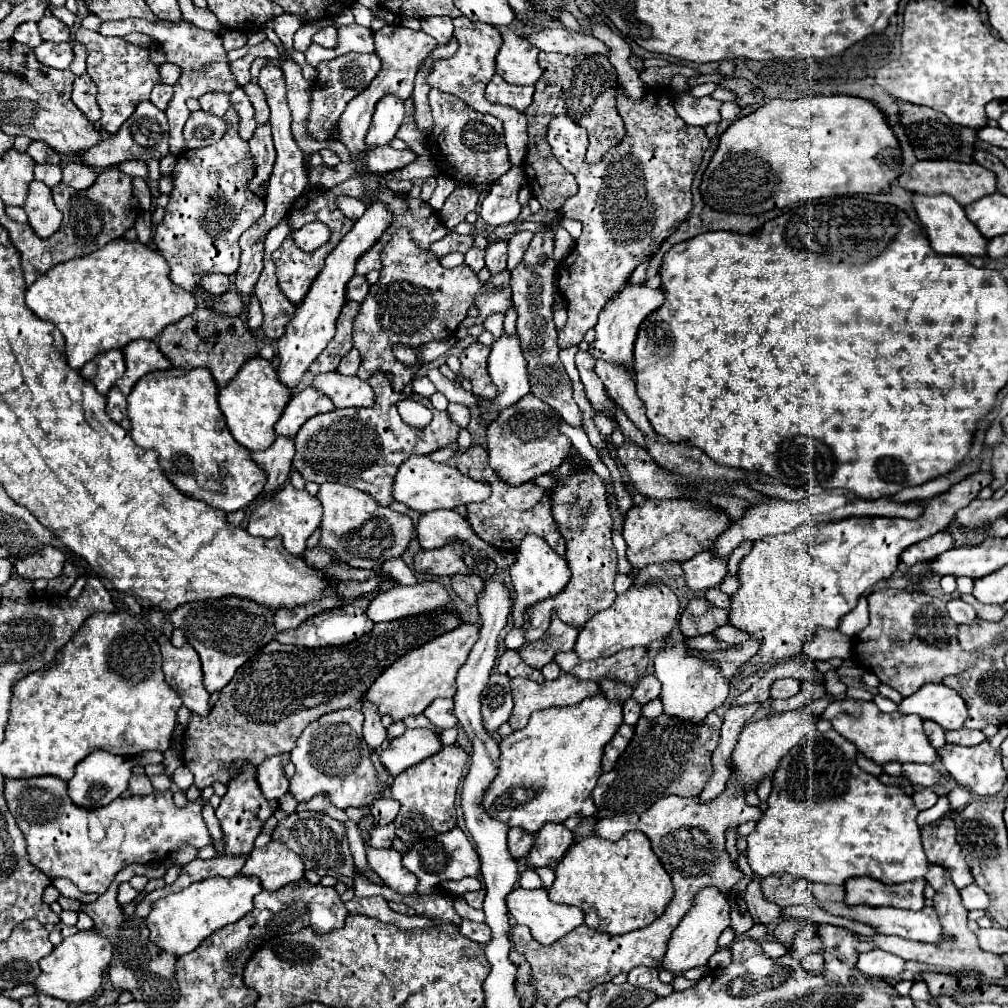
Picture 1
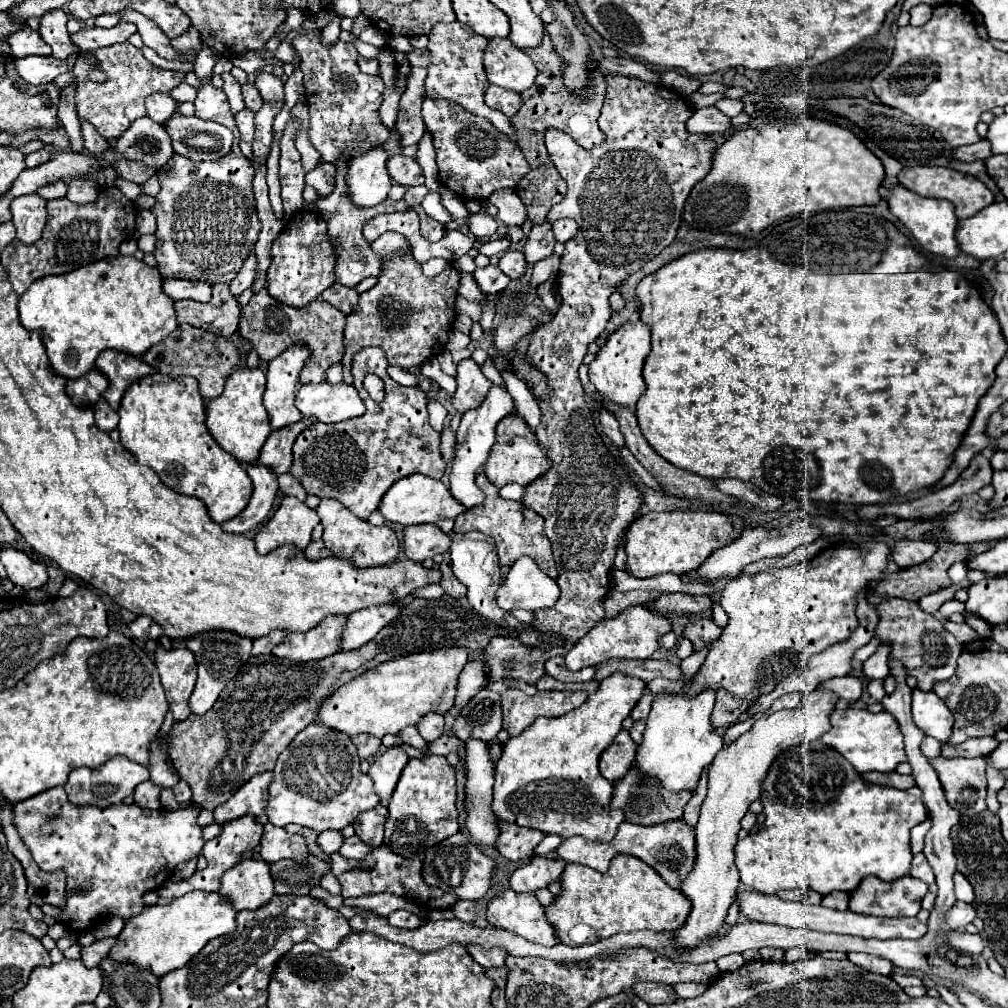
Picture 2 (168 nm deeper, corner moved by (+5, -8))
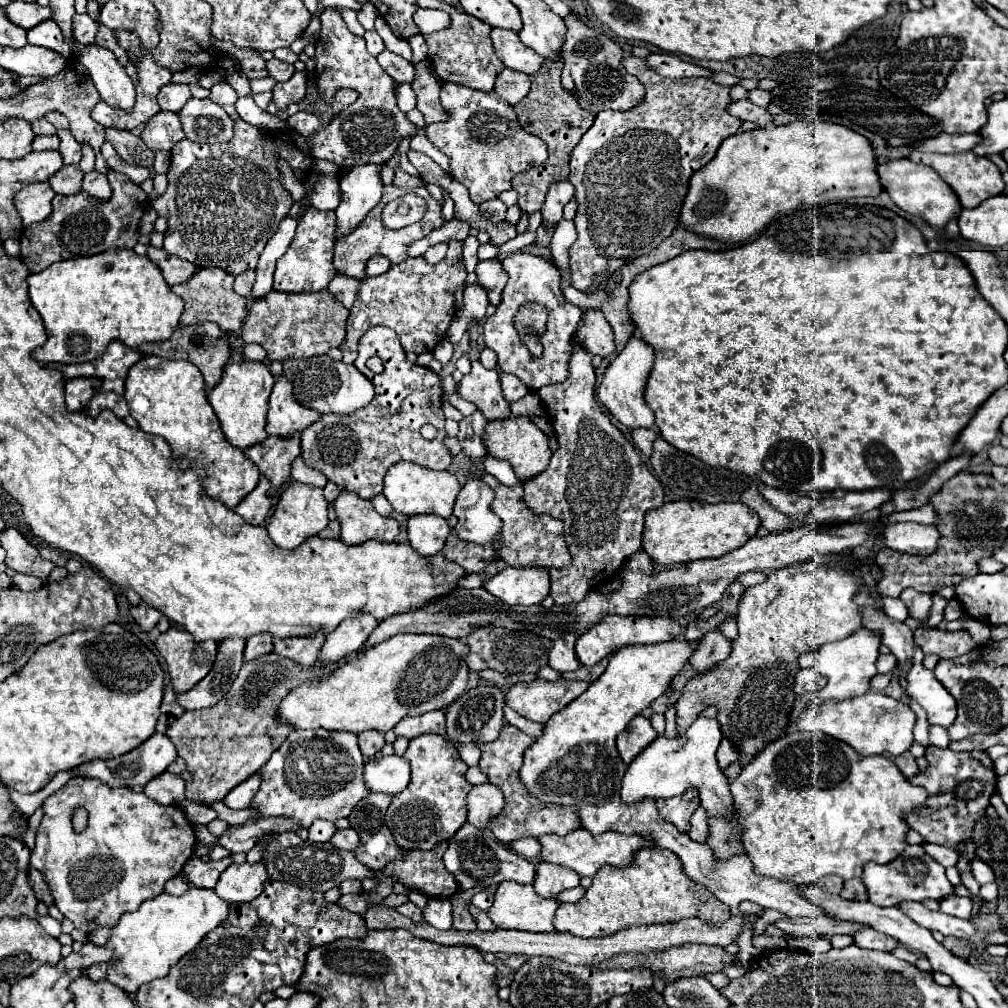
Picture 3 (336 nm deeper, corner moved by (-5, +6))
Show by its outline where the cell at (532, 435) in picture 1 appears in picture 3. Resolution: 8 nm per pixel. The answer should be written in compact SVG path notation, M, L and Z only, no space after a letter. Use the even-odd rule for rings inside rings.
M509 417L505 421L491 421L485 429L483 443L485 443L489 455L509 461L515 475L521 481L529 481L537 473L543 473L551 459L551 449L547 445L545 433L527 417Z

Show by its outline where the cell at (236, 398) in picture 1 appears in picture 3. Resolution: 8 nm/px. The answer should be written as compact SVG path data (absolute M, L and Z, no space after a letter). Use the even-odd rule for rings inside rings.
M239 361L239 363L227 363L223 369L221 381L207 393L207 401L211 403L215 415L221 421L221 429L227 437L227 441L237 449L247 449L251 445L261 443L267 423L267 401L273 389L273 375L265 363L257 361Z

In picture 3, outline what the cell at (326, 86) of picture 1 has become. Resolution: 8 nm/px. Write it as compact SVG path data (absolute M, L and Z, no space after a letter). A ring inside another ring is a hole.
M327 7L319 19L321 35L315 45L317 87L327 97L331 97L341 87L351 87L359 91L359 99L341 111L329 125L323 125L319 117L291 117L289 123L293 123L301 135L309 135L313 139L311 155L315 159L331 161L341 169L367 163L387 163L403 139L417 135L417 127L397 107L395 81L391 75L383 73L383 69L377 65L377 59L369 55L365 39L355 37L347 29L339 9Z

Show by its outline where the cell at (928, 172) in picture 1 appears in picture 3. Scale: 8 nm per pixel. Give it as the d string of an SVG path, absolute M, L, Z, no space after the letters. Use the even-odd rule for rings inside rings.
M913 149L909 159L917 161L917 163L931 165L941 175L941 179L955 191L955 195L957 195L957 199L959 199L963 209L973 209L981 201L985 201L989 197L995 197L995 195L1001 195L1003 189L1005 189L1005 183L1003 183L1003 177L999 173L999 167L993 161L985 159L985 157L977 157L973 151L971 153L941 155L941 153L923 153L923 151Z

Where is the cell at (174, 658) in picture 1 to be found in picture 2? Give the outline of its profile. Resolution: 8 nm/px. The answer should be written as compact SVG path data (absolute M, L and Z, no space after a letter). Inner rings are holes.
M159 645L155 651L155 665L161 675L161 683L175 721L187 719L191 715L189 697L197 681L197 665L193 653L185 647L167 651Z

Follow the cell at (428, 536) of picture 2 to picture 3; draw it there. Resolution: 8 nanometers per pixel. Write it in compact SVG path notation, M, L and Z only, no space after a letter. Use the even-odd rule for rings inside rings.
M411 515L407 521L407 537L411 547L421 555L435 555L443 549L451 529L439 515Z

